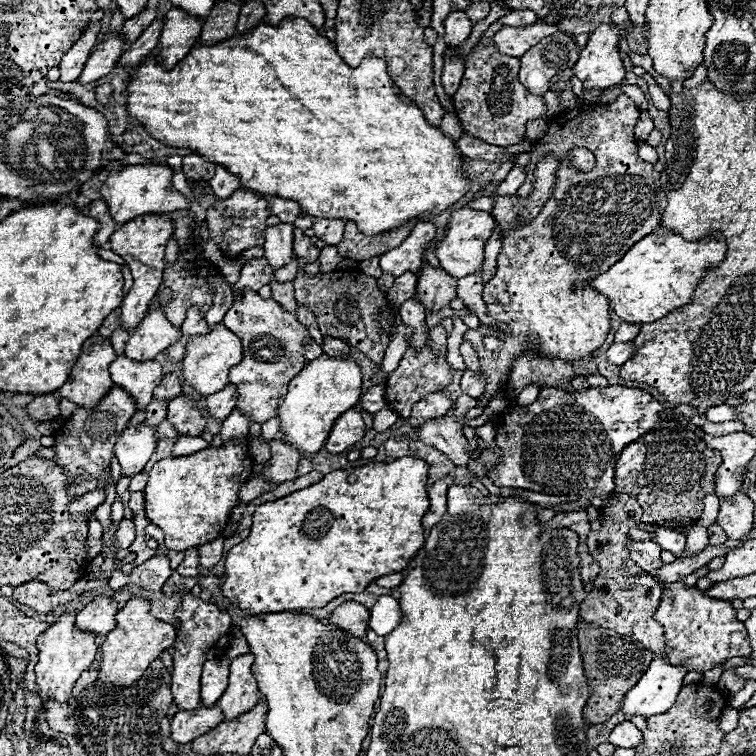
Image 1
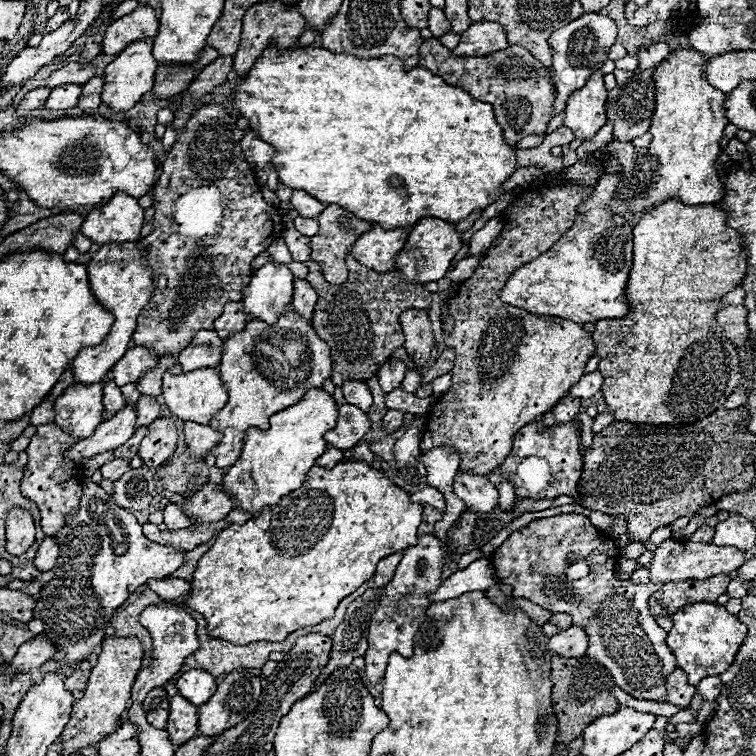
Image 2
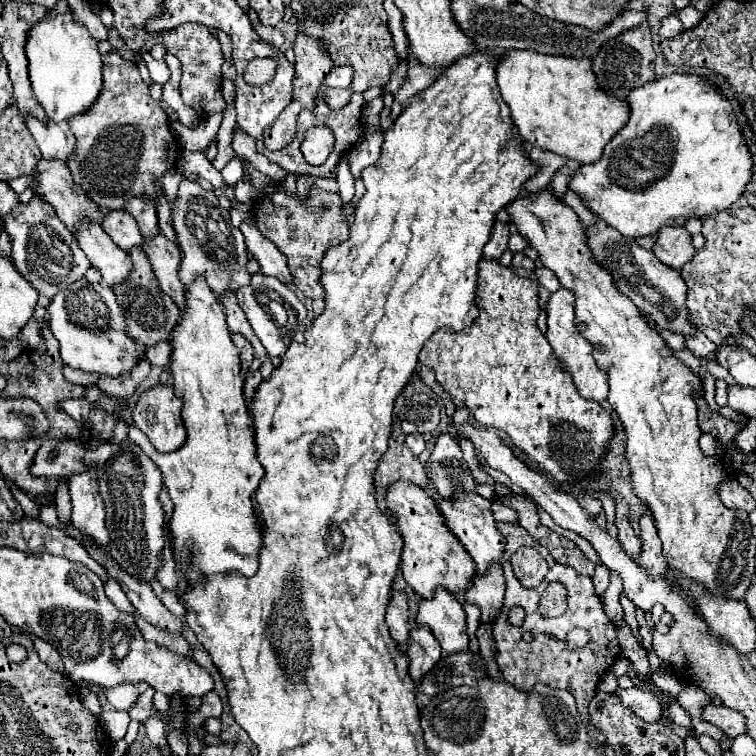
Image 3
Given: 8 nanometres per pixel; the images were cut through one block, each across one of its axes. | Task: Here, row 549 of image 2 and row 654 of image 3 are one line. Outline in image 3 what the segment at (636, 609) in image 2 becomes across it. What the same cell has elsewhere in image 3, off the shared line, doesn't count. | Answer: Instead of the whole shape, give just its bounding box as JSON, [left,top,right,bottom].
[492,522,620,744]

